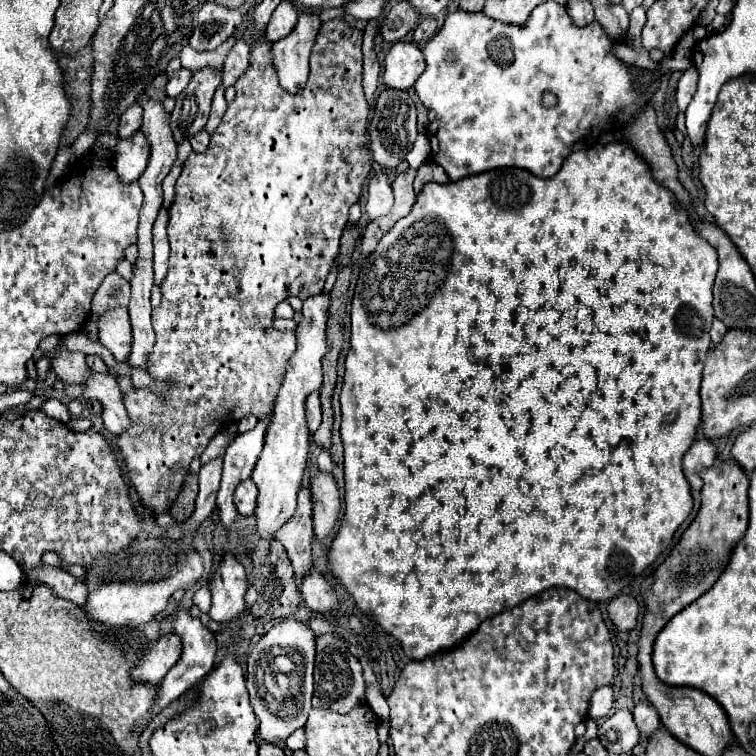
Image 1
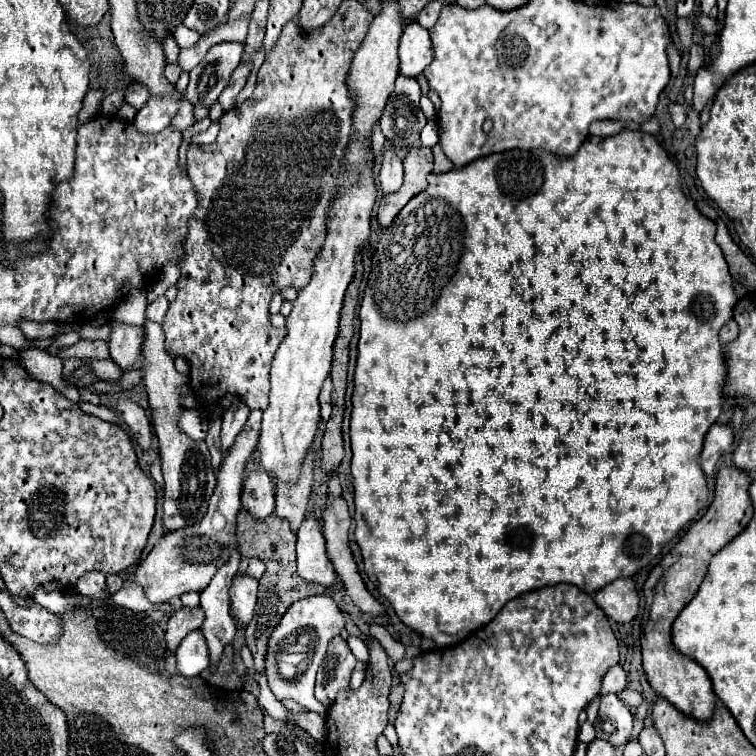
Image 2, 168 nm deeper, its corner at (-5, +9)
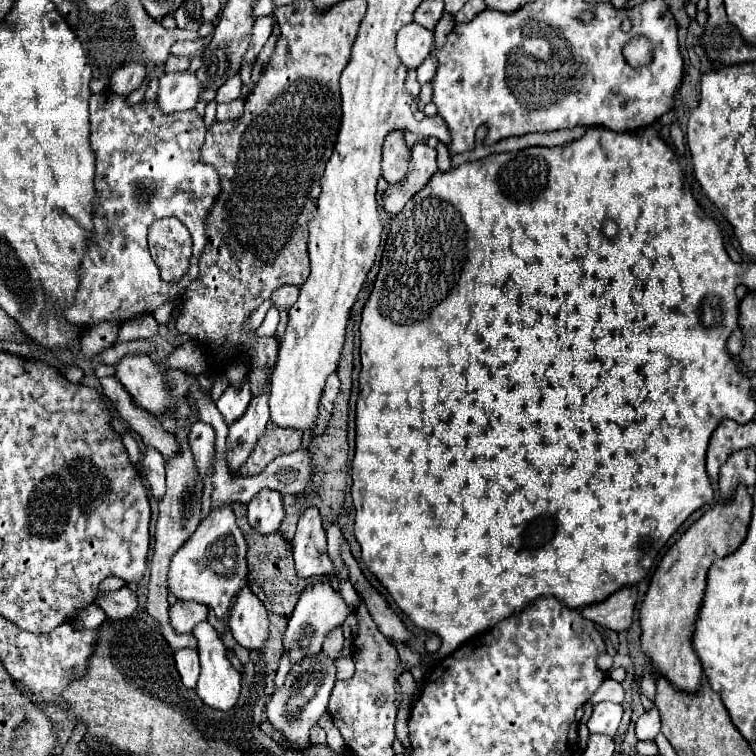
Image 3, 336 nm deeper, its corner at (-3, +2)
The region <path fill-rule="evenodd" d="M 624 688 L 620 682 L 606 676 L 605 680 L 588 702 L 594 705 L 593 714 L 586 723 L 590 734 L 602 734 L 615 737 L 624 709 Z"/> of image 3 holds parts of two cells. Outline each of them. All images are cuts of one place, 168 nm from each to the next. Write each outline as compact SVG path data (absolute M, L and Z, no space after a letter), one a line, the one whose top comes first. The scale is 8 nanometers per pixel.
M606 676L601 686L599 686L599 688L595 690L594 694L589 697L588 702L592 705L603 701L622 704L623 699L624 688L621 686L621 683L613 680L611 677Z
M603 701L594 705L593 714L586 723L590 734L602 734L615 737L624 709L622 704Z

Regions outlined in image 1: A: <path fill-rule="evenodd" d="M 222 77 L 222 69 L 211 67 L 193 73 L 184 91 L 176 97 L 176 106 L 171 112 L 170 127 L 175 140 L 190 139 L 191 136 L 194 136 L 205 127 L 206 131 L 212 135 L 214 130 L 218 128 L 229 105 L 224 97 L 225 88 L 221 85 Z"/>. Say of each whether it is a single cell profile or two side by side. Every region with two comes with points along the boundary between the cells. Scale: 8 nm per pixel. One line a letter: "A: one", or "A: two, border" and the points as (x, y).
A: two, border (220, 84), (214, 90), (205, 123), (206, 126)

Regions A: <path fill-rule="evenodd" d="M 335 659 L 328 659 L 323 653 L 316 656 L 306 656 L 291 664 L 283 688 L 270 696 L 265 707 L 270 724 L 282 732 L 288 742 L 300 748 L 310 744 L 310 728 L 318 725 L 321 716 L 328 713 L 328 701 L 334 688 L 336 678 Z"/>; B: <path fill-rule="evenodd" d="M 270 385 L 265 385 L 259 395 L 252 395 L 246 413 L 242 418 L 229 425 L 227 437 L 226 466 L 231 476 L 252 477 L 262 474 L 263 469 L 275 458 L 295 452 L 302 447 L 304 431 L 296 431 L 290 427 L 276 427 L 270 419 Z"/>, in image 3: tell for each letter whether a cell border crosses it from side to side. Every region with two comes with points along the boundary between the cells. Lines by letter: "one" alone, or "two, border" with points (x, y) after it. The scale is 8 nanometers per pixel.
A: one
B: two, border (269, 418), (249, 455), (238, 468), (236, 475)

